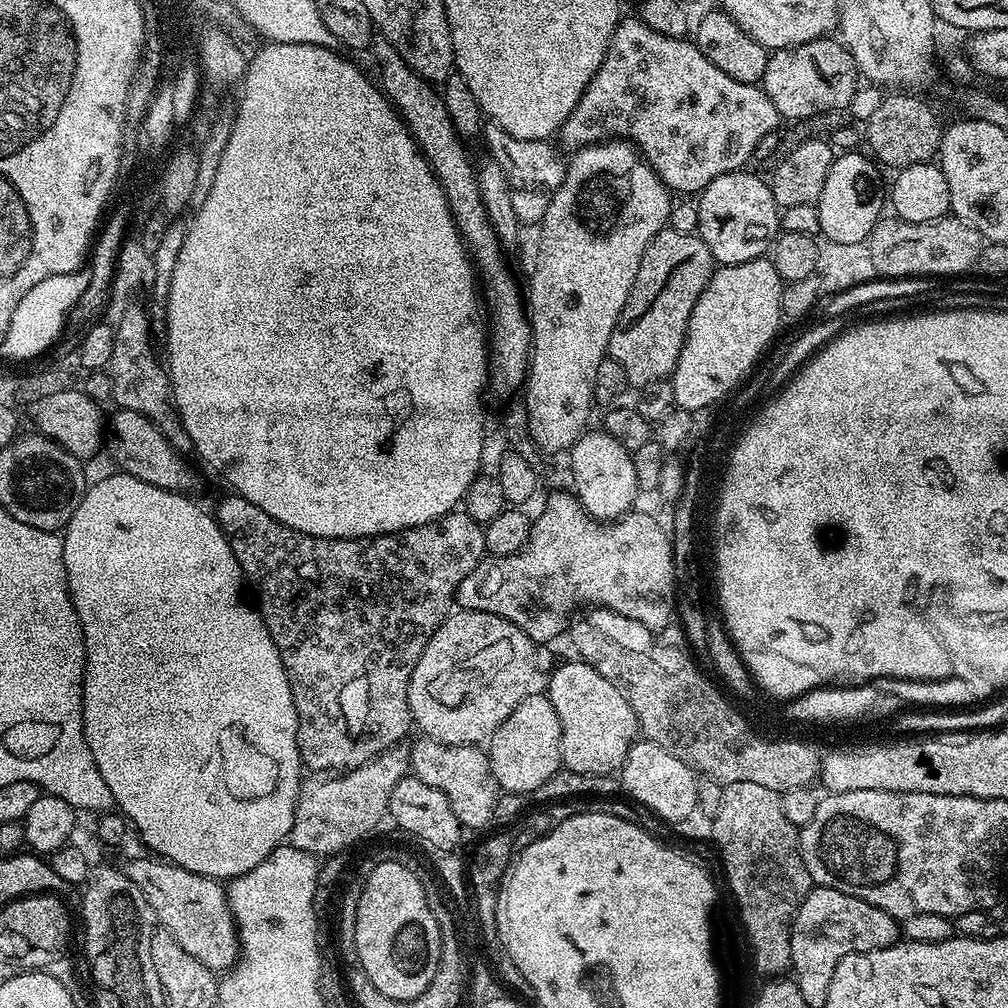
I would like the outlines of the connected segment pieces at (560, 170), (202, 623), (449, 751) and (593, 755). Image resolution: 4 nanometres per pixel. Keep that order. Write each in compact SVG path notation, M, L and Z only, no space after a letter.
M491 122L485 123L482 140L488 143L487 155L496 160L498 166L502 166L506 182L510 182L514 198L514 214L518 214L521 225L539 225L550 206L552 193L556 192L564 181L565 157L562 158L556 153L555 143L547 140L514 138L514 134L506 134L502 126Z
M124 476L115 477L116 488L112 494L106 498L96 498L84 504L80 504L80 512L77 520L70 520L72 523L72 533L66 537L66 567L68 579L76 587L76 595L72 597L72 605L80 619L82 634L84 635L84 741L90 746L90 754L94 754L94 762L98 766L98 774L106 778L106 786L110 786L110 794L117 805L124 804L122 807L123 815L133 829L140 831L140 836L144 839L144 844L148 848L153 848L157 857L163 858L169 864L176 864L178 867L185 868L196 875L211 876L219 882L231 882L236 877L254 870L269 855L269 848L288 832L288 824L292 824L292 800L296 800L296 792L302 787L302 761L300 759L300 747L296 741L296 707L294 698L290 690L290 682L286 670L282 666L282 658L278 654L278 646L274 646L274 638L270 638L268 627L260 617L259 611L252 608L244 601L244 596L240 593L242 588L242 573L238 562L232 553L230 542L225 538L224 532L216 522L216 517L211 511L203 512L196 508L192 500L186 498L184 492L162 492L154 486L148 488L136 488L136 480L124 480Z
M420 738L416 745L411 745L408 762L411 775L426 782L426 786L434 786L434 790L442 790L442 794L446 794L450 808L465 829L484 828L493 823L498 789L488 753L483 747L474 744L440 744L436 740Z
M573 659L569 664L560 664L553 670L546 689L548 701L554 706L560 723L560 759L565 769L578 774L606 776L623 769L628 751L637 743L636 715L614 682L608 681L582 659Z

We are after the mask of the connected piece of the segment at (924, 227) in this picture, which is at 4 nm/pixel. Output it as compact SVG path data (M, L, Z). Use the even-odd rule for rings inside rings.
M949 214L938 218L934 222L906 222L905 220L899 218L881 218L880 221L874 226L874 230L871 235L868 236L868 241L870 242L870 255L874 257L874 263L877 269L880 271L880 276L884 278L903 278L906 276L914 276L917 278L933 278L932 276L952 276L951 278L959 277L961 274L969 268L969 270L975 269L976 259L980 253L982 247L982 237L976 229L971 228L964 220L957 220L955 216Z

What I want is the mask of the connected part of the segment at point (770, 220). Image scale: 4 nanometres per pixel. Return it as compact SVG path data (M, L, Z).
M744 171L722 172L718 178L707 181L695 201L699 238L706 242L713 261L720 266L761 259L781 231L782 209L774 202L771 183Z

